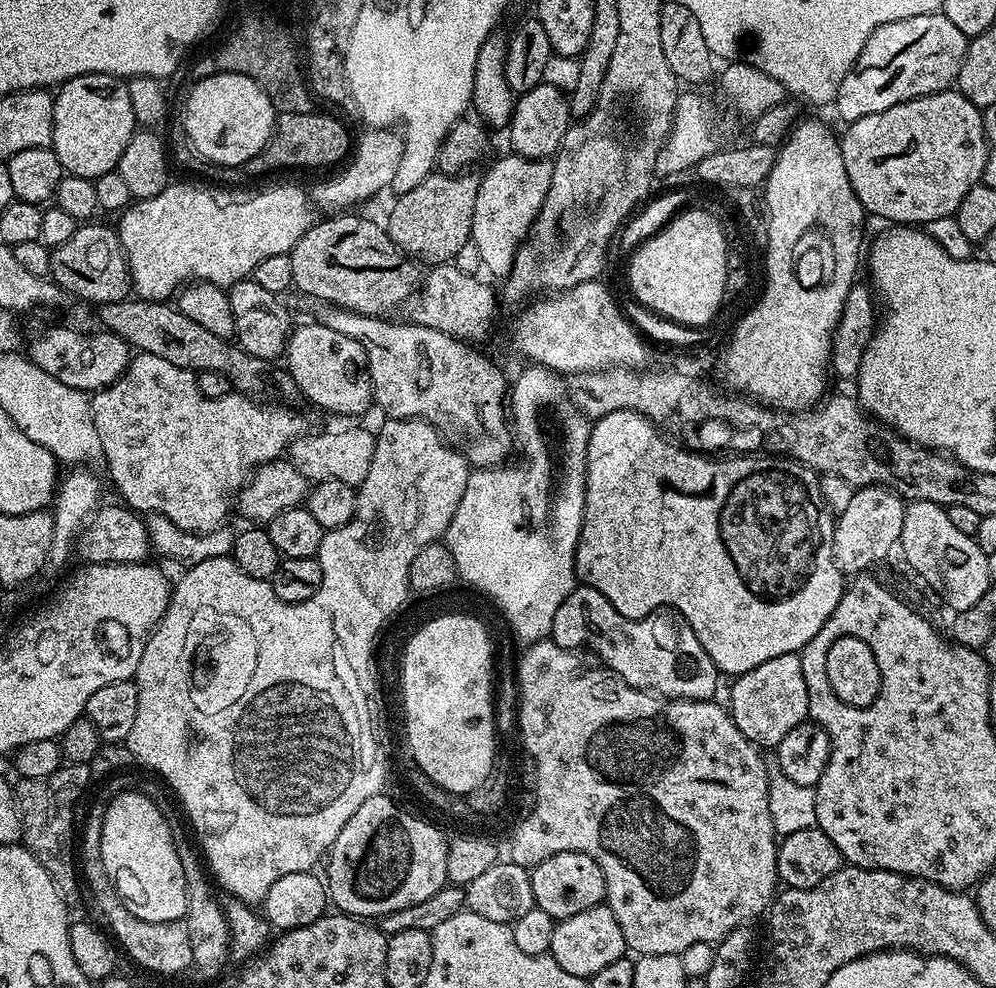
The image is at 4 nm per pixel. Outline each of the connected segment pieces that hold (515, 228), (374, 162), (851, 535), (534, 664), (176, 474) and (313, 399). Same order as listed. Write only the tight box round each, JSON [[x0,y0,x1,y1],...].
[[470,155,554,278],[310,127,406,214],[835,486,905,574],[510,638,778,956],[90,351,306,532],[286,322,373,416]]

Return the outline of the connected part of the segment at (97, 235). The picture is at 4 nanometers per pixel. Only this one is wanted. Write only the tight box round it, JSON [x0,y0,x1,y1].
[51,222,133,306]

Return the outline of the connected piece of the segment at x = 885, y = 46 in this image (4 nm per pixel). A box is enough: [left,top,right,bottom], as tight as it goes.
[834,12,969,122]

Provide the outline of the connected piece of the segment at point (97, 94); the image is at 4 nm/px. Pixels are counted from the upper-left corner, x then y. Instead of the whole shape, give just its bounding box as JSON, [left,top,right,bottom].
[50,72,137,182]

